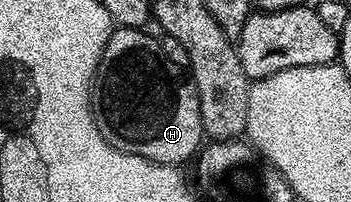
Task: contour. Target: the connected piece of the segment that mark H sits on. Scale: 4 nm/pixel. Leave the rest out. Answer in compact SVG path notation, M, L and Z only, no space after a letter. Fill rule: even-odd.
M117 27L112 35L105 39L104 53L96 65L95 76L91 77L90 80L90 89L92 92L92 111L90 115L94 118L96 130L102 134L102 138L107 147L122 150L125 156L141 156L142 158L146 158L149 164L167 164L169 166L184 164L192 155L193 159L201 151L202 145L206 140L196 85L192 83L191 79L185 75L181 68L174 66L174 62L170 62L170 58L166 58L166 54L160 49L159 39L155 35L153 37L147 36L146 33L147 31L139 28Z

